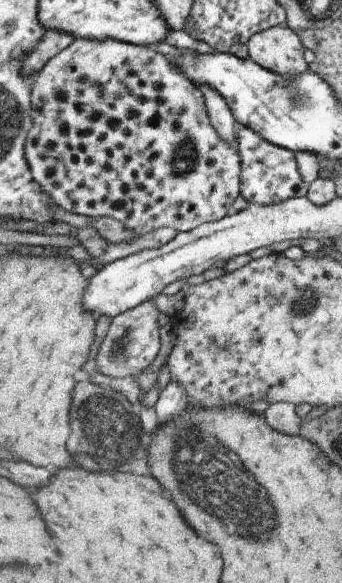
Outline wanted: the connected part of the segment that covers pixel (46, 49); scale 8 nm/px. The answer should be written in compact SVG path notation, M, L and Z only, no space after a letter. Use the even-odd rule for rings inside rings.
M50 29L50 31L44 35L40 47L36 47L34 53L32 53L32 55L26 59L26 63L22 65L22 67L24 67L24 77L34 77L34 75L38 75L44 67L48 67L48 63L50 63L56 55L64 53L74 41L76 41L76 37L74 37L72 33L64 33L64 31L58 31L58 29Z

